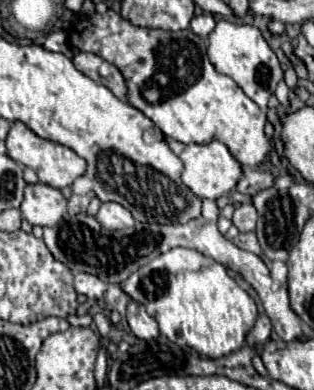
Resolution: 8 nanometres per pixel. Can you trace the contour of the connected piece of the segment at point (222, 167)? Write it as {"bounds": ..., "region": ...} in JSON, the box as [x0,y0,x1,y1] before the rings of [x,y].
{"bounds":[181,141,243,199],"region":[[[211,141],[205,145],[189,143],[189,145],[185,145],[185,151],[181,153],[181,161],[185,165],[185,171],[181,175],[183,183],[201,199],[205,199],[205,197],[219,199],[219,197],[231,193],[231,189],[235,189],[237,181],[243,177],[241,163],[231,155],[231,151],[221,141]]]}

